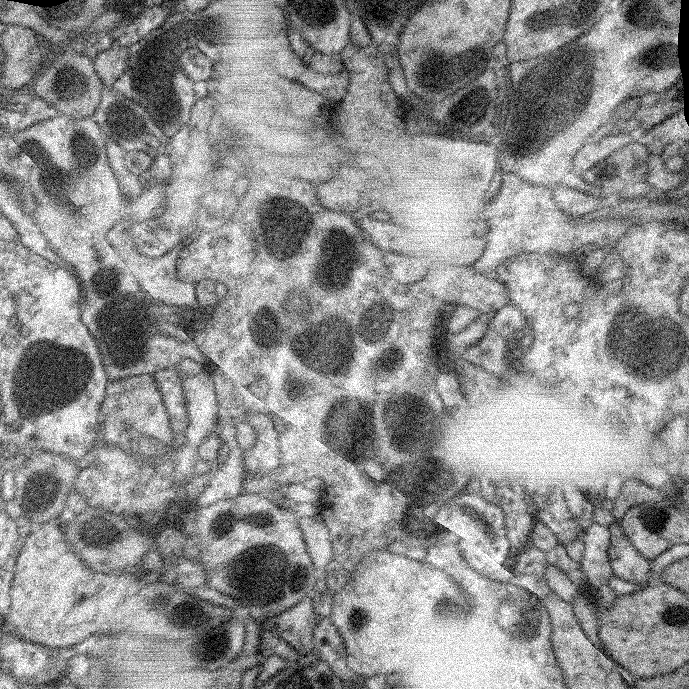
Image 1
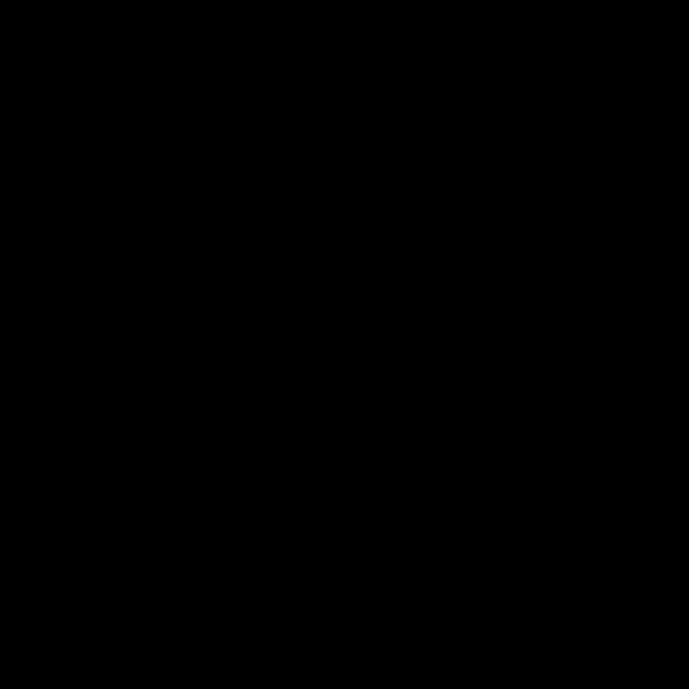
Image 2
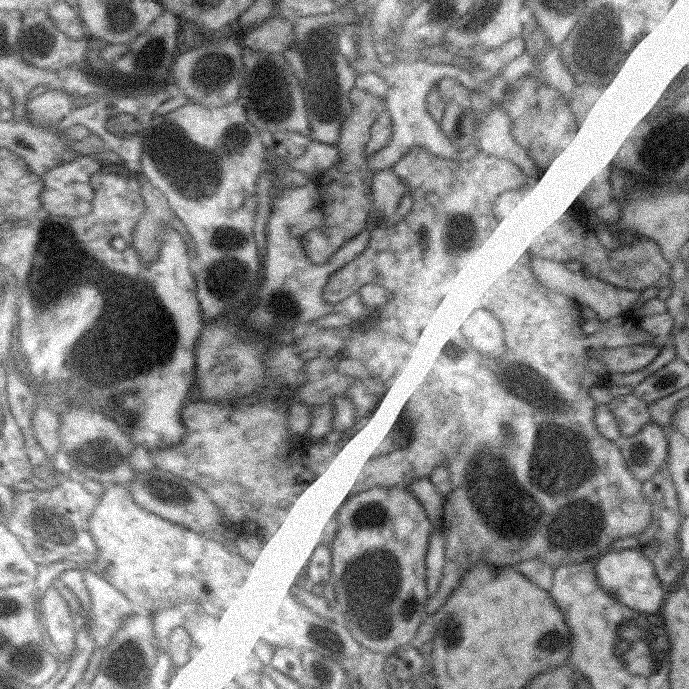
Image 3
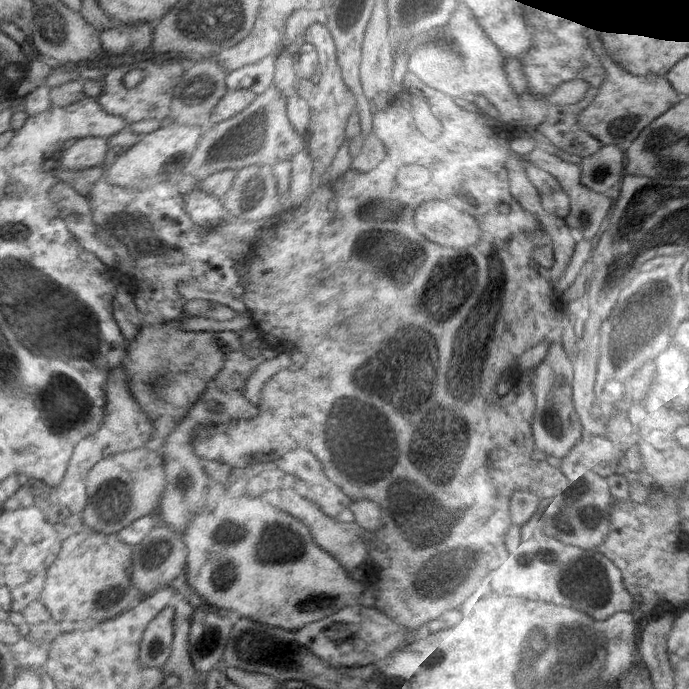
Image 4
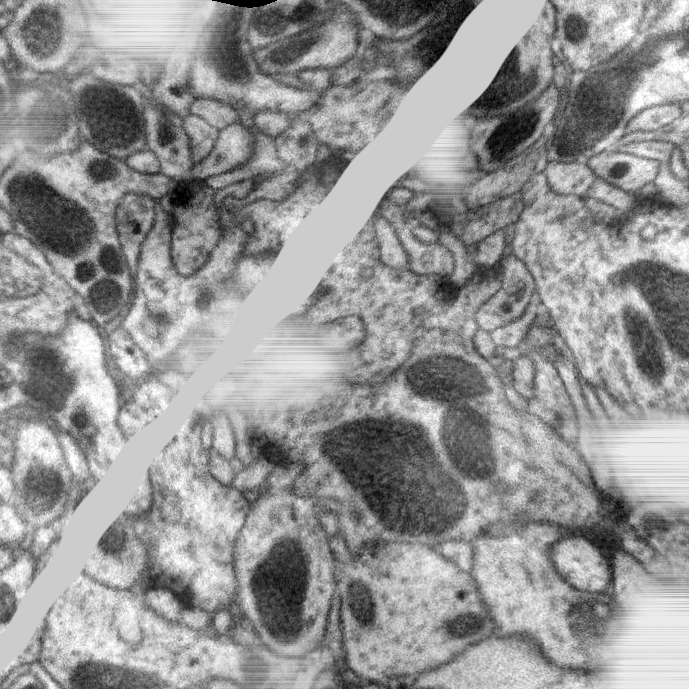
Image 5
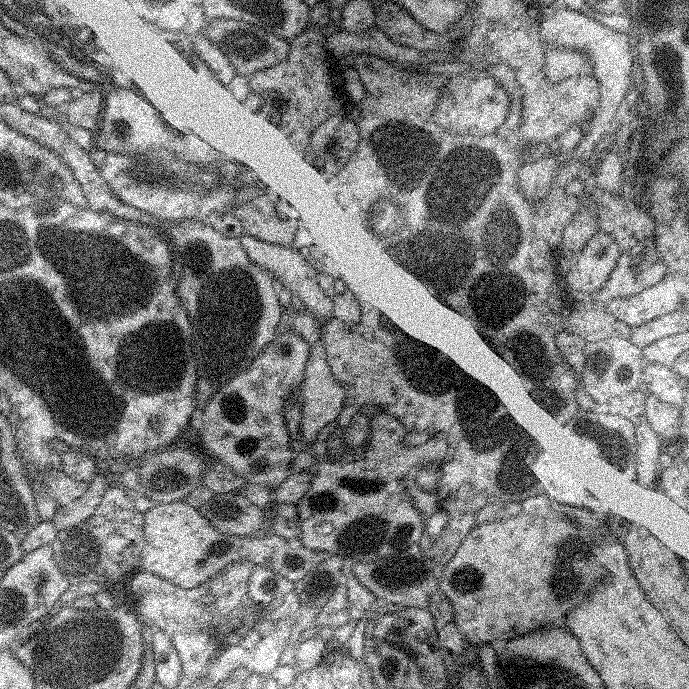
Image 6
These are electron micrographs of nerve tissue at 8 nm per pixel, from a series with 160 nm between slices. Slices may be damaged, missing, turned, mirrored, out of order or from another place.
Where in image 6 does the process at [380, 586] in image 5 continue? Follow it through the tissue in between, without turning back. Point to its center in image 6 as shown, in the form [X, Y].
[507, 576]

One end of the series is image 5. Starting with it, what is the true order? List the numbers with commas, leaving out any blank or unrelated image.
5, 3, 1, 6, 4

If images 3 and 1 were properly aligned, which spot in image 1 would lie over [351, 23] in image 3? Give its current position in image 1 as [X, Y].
[188, 38]

